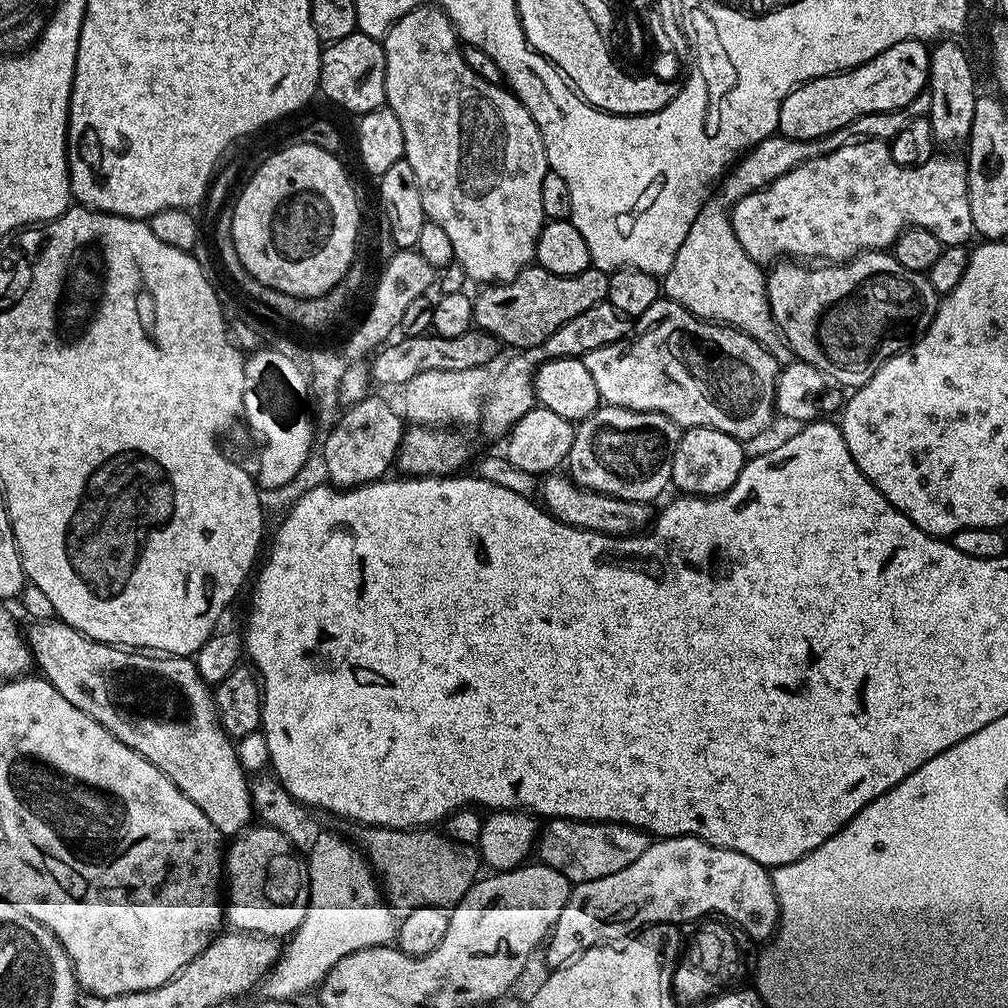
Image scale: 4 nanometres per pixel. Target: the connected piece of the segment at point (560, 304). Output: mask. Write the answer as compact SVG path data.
M529 266L524 268L512 280L507 280L504 284L493 284L479 289L480 293L474 296L474 321L475 327L481 332L489 332L492 337L500 341L501 345L508 344L512 350L523 350L525 348L539 348L554 330L566 326L570 318L578 318L578 314L583 314L590 310L590 306L598 306L605 303L608 298L608 278L609 273L588 268L582 274L573 276L563 276L562 274L550 274L550 270L539 266Z

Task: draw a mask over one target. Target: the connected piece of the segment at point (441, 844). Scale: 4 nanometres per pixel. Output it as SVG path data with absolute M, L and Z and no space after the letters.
M368 826L363 832L363 851L379 873L383 895L397 909L409 910L427 904L451 909L464 897L466 890L470 890L470 886L481 879L482 857L479 851L472 846L461 846L456 842L451 844L446 837L439 836L436 830Z

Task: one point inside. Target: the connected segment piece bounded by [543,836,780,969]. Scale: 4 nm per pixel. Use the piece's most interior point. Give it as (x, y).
(678, 878)

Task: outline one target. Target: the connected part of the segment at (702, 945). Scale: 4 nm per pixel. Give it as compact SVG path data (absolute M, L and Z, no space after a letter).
M705 919L697 928L700 929L693 934L689 944L687 941L675 965L677 966L676 973L673 976L671 973L670 976L670 988L672 984L677 998L685 1000L688 1004L696 1004L699 1000L707 1002L717 996L723 996L725 992L729 991L730 985L733 985L730 983L739 978L744 958L744 952L740 949L739 942L736 941L737 933L723 919Z

